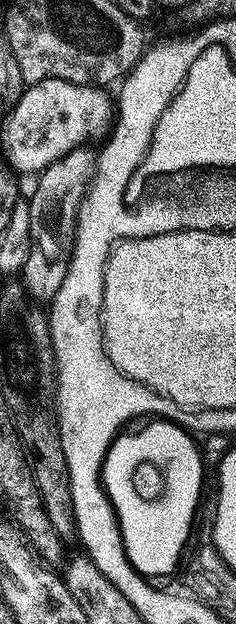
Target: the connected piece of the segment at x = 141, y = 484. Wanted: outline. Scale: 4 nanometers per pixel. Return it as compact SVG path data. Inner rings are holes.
M145 424L138 433L117 436L104 459L101 478L105 491L116 508L127 557L137 574L167 571L183 543L184 532L192 529L189 516L197 514L201 464L196 447L172 431L172 427Z

